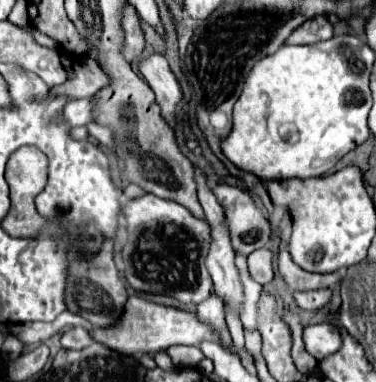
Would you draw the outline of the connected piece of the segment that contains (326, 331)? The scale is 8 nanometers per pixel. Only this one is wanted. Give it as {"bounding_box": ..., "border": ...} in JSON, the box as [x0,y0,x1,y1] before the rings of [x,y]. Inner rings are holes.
{"bounding_box":[303,323,343,361],"border":[[[321,323],[321,325],[307,325],[303,331],[305,349],[317,359],[323,361],[325,357],[339,351],[339,345],[343,345],[341,331],[333,323]]]}

